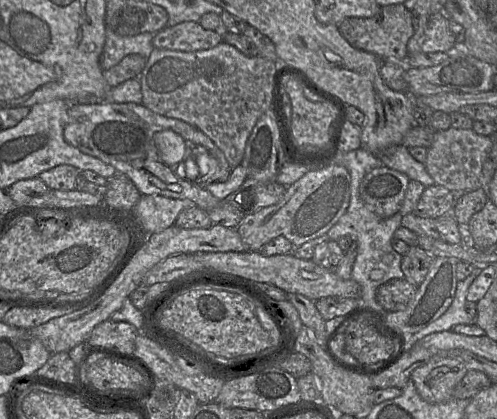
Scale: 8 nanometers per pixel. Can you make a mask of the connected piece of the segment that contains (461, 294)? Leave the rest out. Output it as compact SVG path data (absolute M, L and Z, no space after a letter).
M481 269L474 271L464 280L458 281L454 299L448 309L434 322L422 330L412 334L405 339L405 353L418 343L425 336L442 331L451 331L458 324L474 324L475 319L471 319L466 313L465 303L468 288L479 275Z

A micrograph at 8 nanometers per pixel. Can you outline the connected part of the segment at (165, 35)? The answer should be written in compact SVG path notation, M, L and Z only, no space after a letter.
M186 21L155 33L153 47L183 52L206 50L223 42L220 31L204 29L199 22Z

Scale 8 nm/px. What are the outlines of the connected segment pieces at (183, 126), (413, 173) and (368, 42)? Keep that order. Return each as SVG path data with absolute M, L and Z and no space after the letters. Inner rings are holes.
M69 102L68 123L63 132L65 141L82 153L96 157L112 165L118 172L127 176L141 195L161 195L174 199L189 199L197 207L209 211L220 204L220 200L209 193L205 186L196 186L196 178L201 176L196 165L204 165L208 158L214 158L225 172L225 182L232 172L224 153L198 128L179 119L154 113L143 104L104 102L79 104ZM170 129L178 133L188 144L188 159L183 166L175 169L164 163L158 155L154 136L157 132Z
M401 144L391 146L375 156L382 161L384 166L404 173L410 180L420 182L425 188L436 184L424 164L416 161L409 154L408 148Z
M403 4L382 6L373 17L349 17L339 23L338 28L352 47L372 53L379 59L395 58L402 61L408 55L407 43L413 35L412 12Z

